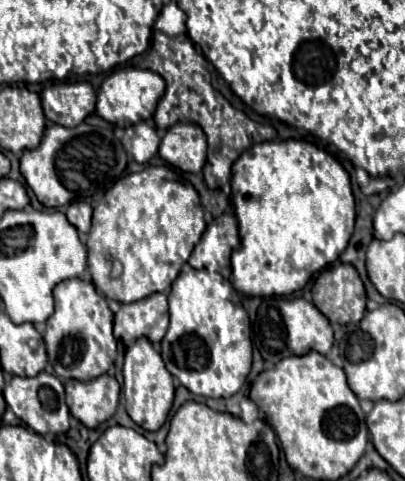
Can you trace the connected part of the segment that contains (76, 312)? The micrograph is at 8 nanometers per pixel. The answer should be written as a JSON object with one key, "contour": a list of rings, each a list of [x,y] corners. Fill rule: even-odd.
{"contour":[[[68,279],[58,283],[52,291],[54,313],[46,321],[44,343],[48,361],[52,363],[58,377],[90,381],[104,375],[116,359],[116,339],[112,335],[112,311],[106,299],[96,291],[92,283],[82,279]]]}

